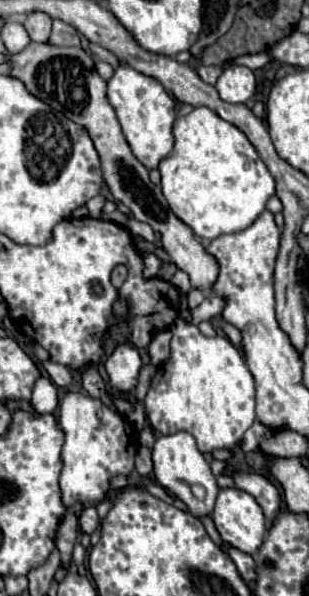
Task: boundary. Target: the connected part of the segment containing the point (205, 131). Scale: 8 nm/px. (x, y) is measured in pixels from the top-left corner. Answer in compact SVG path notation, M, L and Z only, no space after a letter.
M195 108L187 116L177 118L173 124L173 136L175 148L159 164L163 196L173 214L183 224L187 224L195 236L203 240L213 240L217 236L233 234L251 226L255 218L265 210L267 200L275 194L275 180L259 158L255 146L249 142L249 138L237 126L223 120L209 108Z

